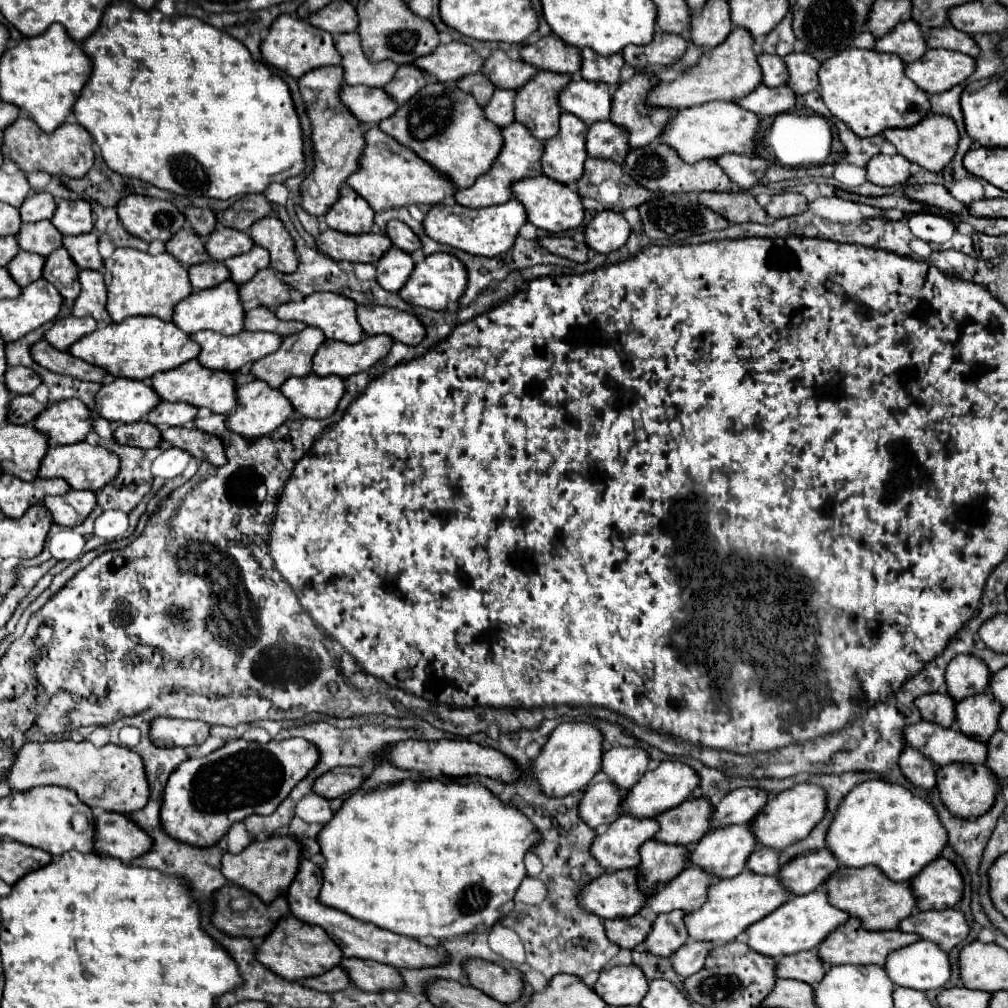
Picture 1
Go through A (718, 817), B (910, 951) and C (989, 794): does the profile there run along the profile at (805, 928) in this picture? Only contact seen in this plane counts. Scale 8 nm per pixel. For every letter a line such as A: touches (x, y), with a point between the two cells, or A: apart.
A: apart
B: apart
C: apart

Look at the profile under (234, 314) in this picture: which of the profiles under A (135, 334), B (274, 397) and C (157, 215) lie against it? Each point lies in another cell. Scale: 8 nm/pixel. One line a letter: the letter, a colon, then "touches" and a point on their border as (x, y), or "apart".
A: touches (180, 328)
B: apart
C: apart

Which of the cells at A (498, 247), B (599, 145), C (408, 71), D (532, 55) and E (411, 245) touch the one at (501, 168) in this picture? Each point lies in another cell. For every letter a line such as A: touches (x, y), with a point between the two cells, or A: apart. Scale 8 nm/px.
A: touches (483, 207)
B: apart
C: apart
D: apart
E: apart

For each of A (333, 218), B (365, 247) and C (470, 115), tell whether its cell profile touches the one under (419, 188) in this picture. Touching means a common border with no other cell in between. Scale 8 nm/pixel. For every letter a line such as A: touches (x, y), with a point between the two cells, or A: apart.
A: touches (361, 196)
B: apart
C: touches (418, 155)

